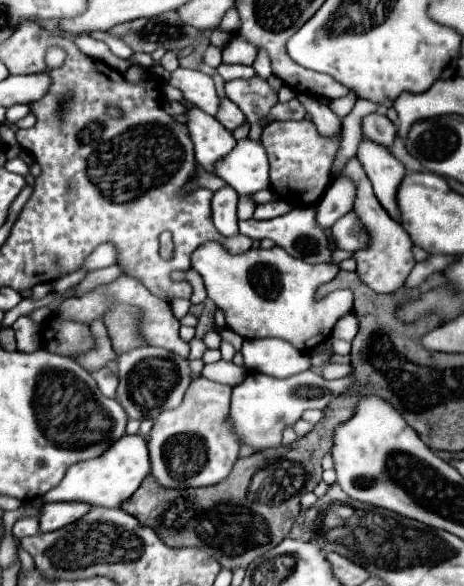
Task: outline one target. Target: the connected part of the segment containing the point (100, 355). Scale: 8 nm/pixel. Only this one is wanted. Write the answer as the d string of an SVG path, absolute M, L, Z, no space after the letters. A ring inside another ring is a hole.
M95 321L91 325L91 335L93 335L93 347L85 353L81 353L75 361L85 367L87 371L97 371L101 367L105 367L107 363L113 363L117 359L113 347L111 347L111 339L107 335L107 327L103 321Z

